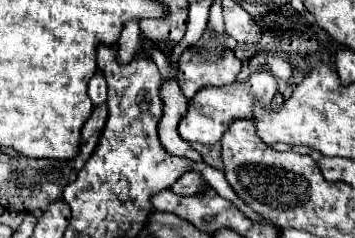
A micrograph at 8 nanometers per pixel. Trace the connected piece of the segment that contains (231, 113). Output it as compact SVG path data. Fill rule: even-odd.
M255 72L247 76L243 82L233 82L229 86L207 86L199 90L193 100L189 100L189 108L179 122L179 134L187 142L201 142L201 144L217 144L225 130L241 118L253 118L253 100L259 98L263 106L269 106L273 96L277 94L277 78L271 72Z

